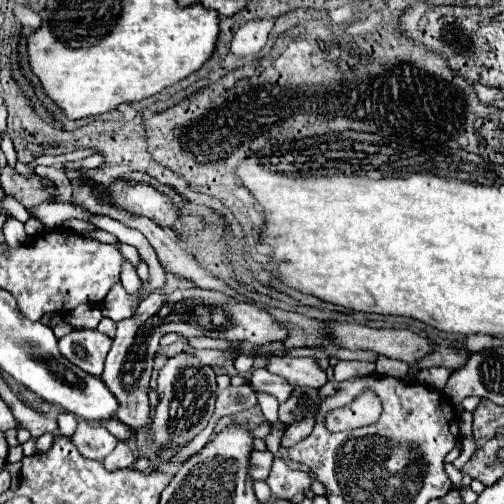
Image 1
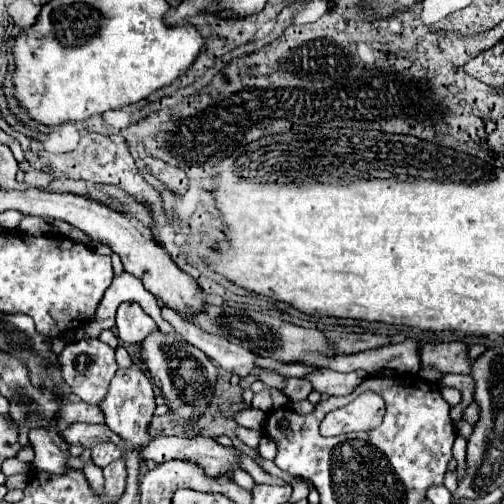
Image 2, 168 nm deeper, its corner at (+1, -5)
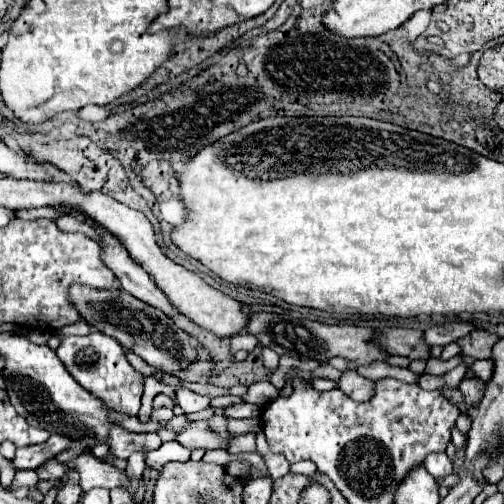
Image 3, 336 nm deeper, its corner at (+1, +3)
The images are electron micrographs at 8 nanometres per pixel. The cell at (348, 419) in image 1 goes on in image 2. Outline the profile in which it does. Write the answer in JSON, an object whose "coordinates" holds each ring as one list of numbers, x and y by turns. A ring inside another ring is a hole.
{"coordinates":[[367,391,353,402,328,413,319,430,323,436,338,436,359,430,377,428,385,416,385,402,374,392]]}

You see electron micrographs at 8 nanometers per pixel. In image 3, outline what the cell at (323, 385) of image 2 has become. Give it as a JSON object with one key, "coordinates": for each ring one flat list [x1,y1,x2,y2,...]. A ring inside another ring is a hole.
{"coordinates":[[355,370,343,372,341,380,337,382,337,388,341,388,349,398,353,398,357,402,367,402,375,394,375,382,369,378,363,378]]}

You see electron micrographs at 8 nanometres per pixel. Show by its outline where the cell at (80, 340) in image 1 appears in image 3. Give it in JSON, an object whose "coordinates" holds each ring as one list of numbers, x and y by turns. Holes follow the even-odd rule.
{"coordinates":[[91,332,87,336,61,338,57,354,61,356,61,360,67,366,69,374,85,390,99,396,107,404,107,408,122,412,128,416,138,415,145,376,129,366,127,358,125,358,125,348,115,338,105,336,101,332]]}

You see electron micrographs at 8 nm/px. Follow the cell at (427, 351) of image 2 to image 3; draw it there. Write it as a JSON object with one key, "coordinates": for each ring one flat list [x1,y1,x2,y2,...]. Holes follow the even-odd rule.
{"coordinates":[[475,330,473,334,467,334,465,338,459,340,461,344,461,354,471,356,471,358,491,358,491,350,497,344,501,336,495,332,487,332,487,330]]}

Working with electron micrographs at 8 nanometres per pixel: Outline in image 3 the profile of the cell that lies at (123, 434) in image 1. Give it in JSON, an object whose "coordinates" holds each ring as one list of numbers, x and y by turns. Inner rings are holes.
{"coordinates":[[51,434,51,438,43,444,35,444,35,446,25,446,25,448,17,448,15,458,11,460,15,470,37,470,41,464,45,464,49,458,55,458,57,452,73,446,73,440,67,440,65,436,59,434]]}

